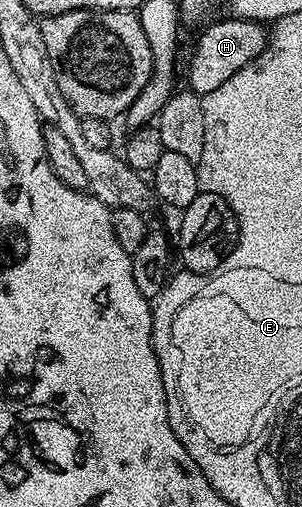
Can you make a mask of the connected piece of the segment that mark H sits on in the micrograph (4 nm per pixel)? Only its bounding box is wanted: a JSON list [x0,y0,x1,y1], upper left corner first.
[186,16,268,96]

